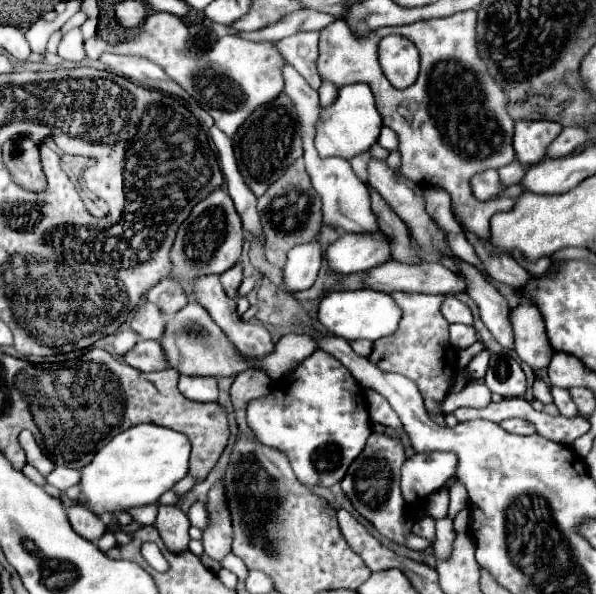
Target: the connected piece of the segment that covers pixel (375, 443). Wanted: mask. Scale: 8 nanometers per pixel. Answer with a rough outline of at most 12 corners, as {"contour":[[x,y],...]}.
{"contour":[[371,434],[341,488],[379,534],[411,550],[403,444]]}

